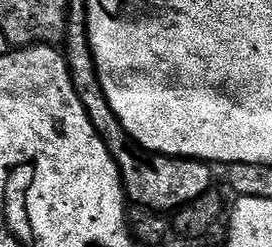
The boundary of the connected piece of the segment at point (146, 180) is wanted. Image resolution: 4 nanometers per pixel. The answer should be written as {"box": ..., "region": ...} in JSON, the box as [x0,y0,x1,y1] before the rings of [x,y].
{"box":[63,46,214,213],"region":[[[89,46],[64,48],[63,54],[65,62],[69,65],[69,76],[75,85],[75,93],[79,101],[83,101],[83,109],[87,109],[91,125],[95,125],[111,157],[117,162],[121,184],[125,186],[125,194],[130,204],[145,207],[149,211],[173,213],[189,203],[194,203],[214,186],[214,168],[210,164],[203,163],[200,159],[180,159],[177,155],[160,155],[149,151],[125,132],[103,93],[101,78],[93,60],[93,51]]]}

